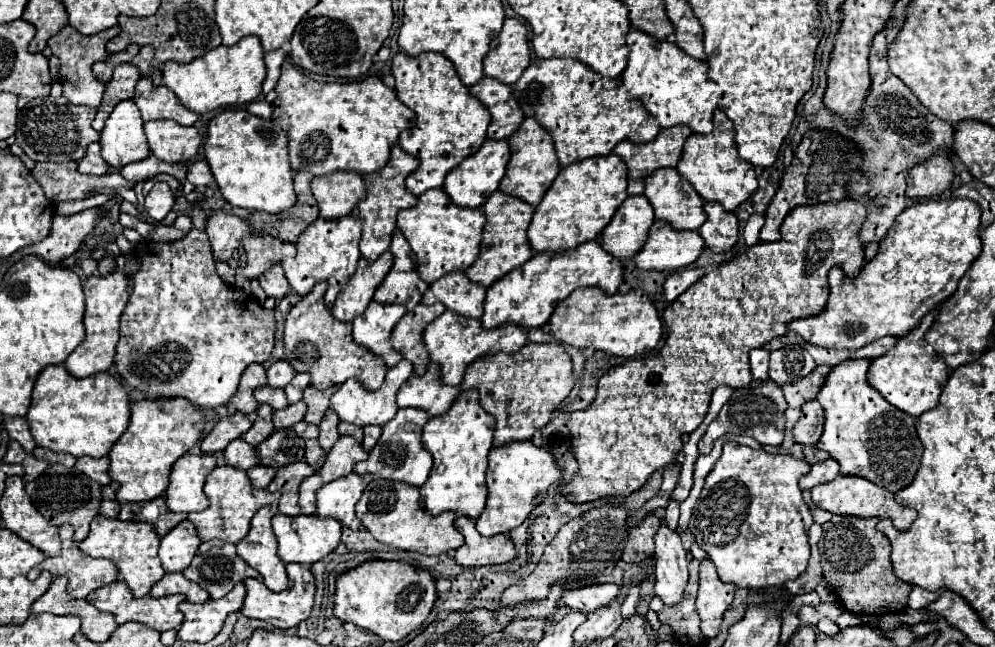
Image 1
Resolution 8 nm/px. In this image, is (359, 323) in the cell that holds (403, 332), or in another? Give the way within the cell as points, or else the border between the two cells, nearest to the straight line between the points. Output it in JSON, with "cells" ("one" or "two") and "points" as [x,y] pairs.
{"cells":"two","points":[[403,359],[402,353],[394,350],[390,338],[394,326],[396,326],[400,318],[407,311]]}

